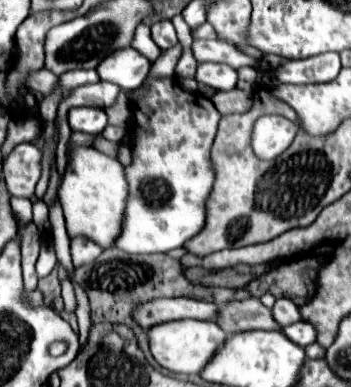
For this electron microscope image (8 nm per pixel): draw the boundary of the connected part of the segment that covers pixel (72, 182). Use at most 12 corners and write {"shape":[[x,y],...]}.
{"shape":[[72,146],[58,186],[68,236],[112,248],[124,166]]}

